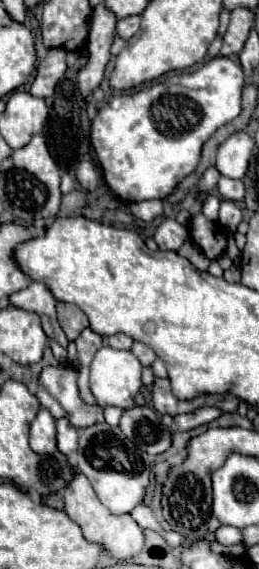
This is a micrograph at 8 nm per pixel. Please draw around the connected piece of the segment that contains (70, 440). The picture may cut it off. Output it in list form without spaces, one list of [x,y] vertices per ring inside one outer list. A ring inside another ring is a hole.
[[[67,418],[57,420],[57,448],[63,454],[71,454],[77,450],[77,428],[67,422]]]

